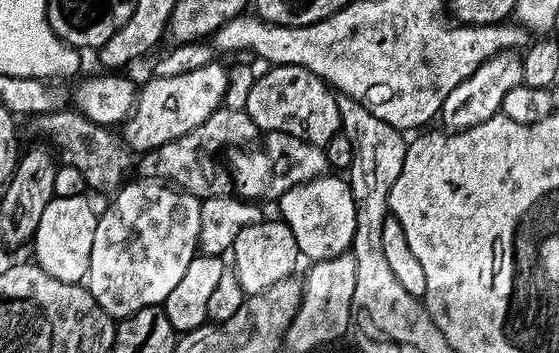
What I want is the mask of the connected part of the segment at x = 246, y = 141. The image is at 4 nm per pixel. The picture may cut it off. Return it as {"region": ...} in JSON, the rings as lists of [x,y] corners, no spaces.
{"region":[[[221,107],[215,109],[210,115],[210,119],[206,119],[206,123],[202,123],[202,127],[194,127],[194,131],[190,131],[186,135],[182,135],[178,139],[170,139],[170,143],[162,143],[162,147],[154,147],[150,152],[143,154],[138,161],[138,169],[140,165],[139,176],[144,179],[153,181],[163,181],[171,183],[179,188],[193,193],[198,198],[206,197],[226,197],[233,192],[231,172],[223,164],[216,162],[216,152],[223,145],[236,145],[232,147],[248,147],[253,144],[252,141],[258,136],[258,130],[254,119],[250,119],[250,115],[242,107],[236,109],[228,109],[229,107]]]}

